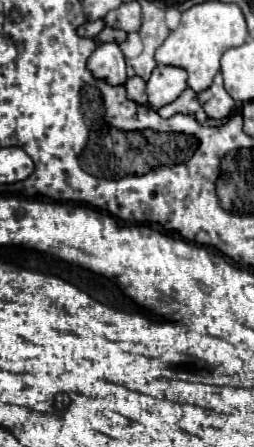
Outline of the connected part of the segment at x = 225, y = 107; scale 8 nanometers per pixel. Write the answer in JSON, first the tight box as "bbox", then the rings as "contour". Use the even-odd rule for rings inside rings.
{"bbox":[198,73,234,119],"contour":[[[220,73],[214,77],[214,83],[208,89],[198,93],[198,101],[204,107],[206,115],[214,117],[214,119],[224,119],[234,109],[234,99],[226,93]]]}

